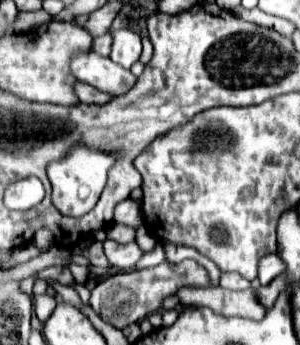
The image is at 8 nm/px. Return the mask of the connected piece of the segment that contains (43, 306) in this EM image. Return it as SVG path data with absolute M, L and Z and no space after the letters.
M44 294L44 296L34 296L34 306L36 306L36 316L38 316L38 320L40 320L40 322L46 322L46 320L50 318L54 306L56 306L56 298L54 298L54 296L48 296L48 294Z

